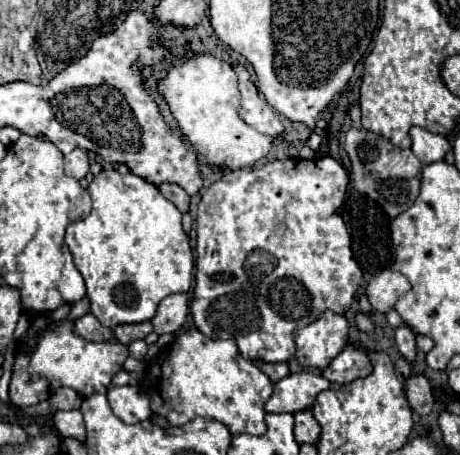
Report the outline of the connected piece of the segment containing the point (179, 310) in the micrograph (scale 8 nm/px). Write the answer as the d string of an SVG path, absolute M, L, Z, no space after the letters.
M177 293L177 295L169 295L167 299L163 299L157 307L155 317L151 319L153 325L153 333L157 335L165 335L165 333L175 333L187 317L189 305L187 305L187 295Z

